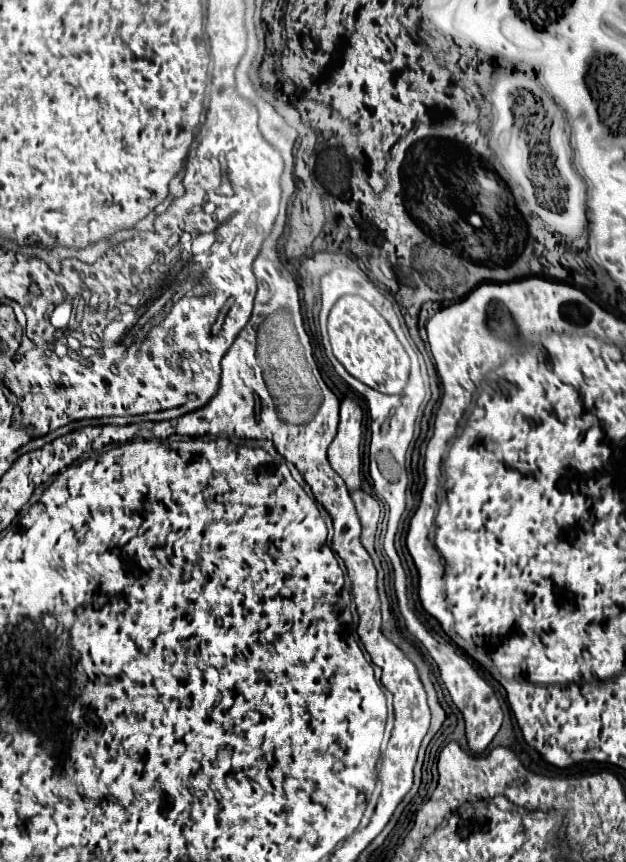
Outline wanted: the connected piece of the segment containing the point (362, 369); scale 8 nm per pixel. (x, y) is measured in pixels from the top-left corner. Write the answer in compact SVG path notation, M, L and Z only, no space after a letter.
M356 295L340 297L330 311L328 333L336 359L348 369L350 375L388 395L396 395L406 387L410 375L410 357L382 315L366 299Z

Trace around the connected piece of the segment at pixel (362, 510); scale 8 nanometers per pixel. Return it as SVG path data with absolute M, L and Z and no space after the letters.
M354 491L352 501L358 509L358 517L362 523L362 543L374 543L376 525L380 519L380 503L364 491Z

